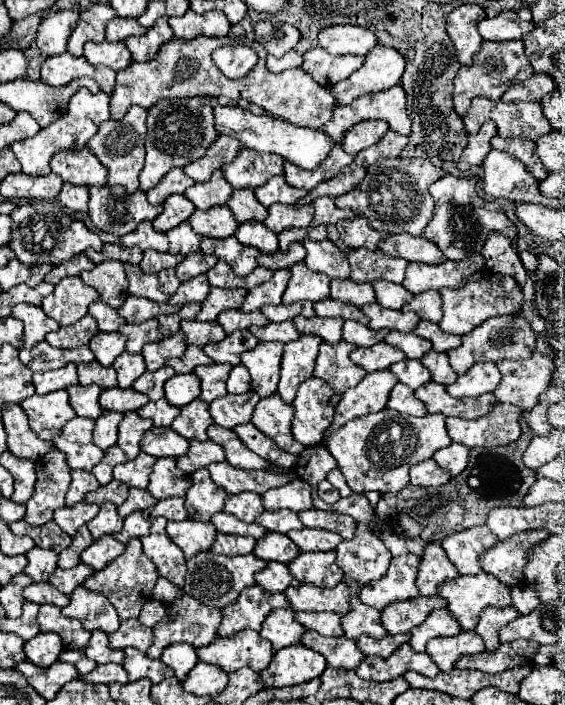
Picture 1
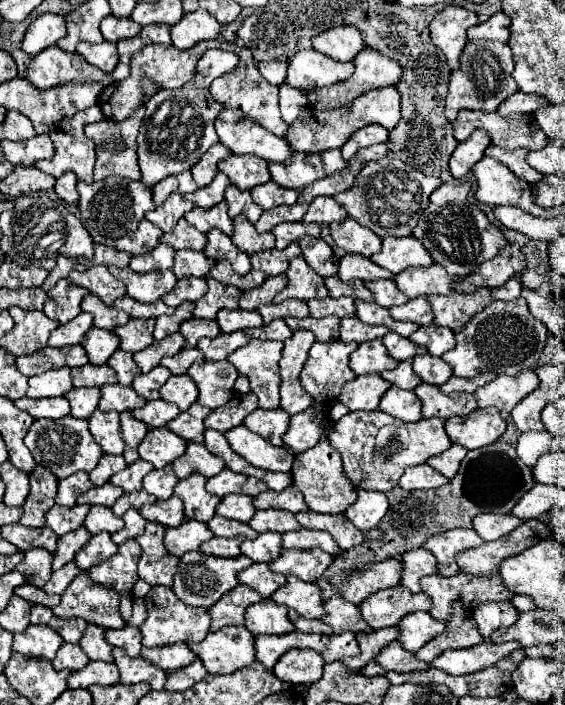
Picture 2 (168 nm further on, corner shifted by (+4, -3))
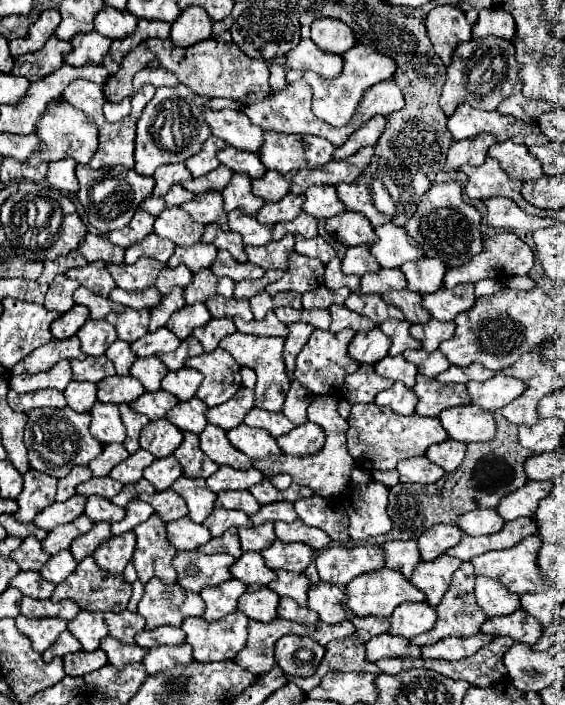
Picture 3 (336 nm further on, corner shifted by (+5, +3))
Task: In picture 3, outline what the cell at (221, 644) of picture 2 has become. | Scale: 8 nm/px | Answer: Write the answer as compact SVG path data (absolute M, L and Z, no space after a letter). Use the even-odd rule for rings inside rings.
M243 612L227 614L217 622L207 622L197 616L183 620L185 642L193 646L193 658L199 662L233 660L247 642L247 616Z

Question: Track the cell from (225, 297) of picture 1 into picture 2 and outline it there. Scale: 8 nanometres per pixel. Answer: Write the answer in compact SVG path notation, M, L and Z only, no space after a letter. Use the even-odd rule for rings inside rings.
M210 278L206 282L208 282L208 292L196 302L194 318L214 320L218 310L222 310L222 308L228 308L228 310L238 308L238 298L242 294L238 288L218 284L216 280L210 280Z

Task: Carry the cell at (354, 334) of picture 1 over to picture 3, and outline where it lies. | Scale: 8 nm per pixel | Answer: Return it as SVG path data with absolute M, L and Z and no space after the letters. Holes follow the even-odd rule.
M331 306L329 314L331 314L331 326L329 326L331 332L339 332L343 328L353 328L355 332L375 328L375 324L369 318L353 314L351 310L345 310L343 306Z

